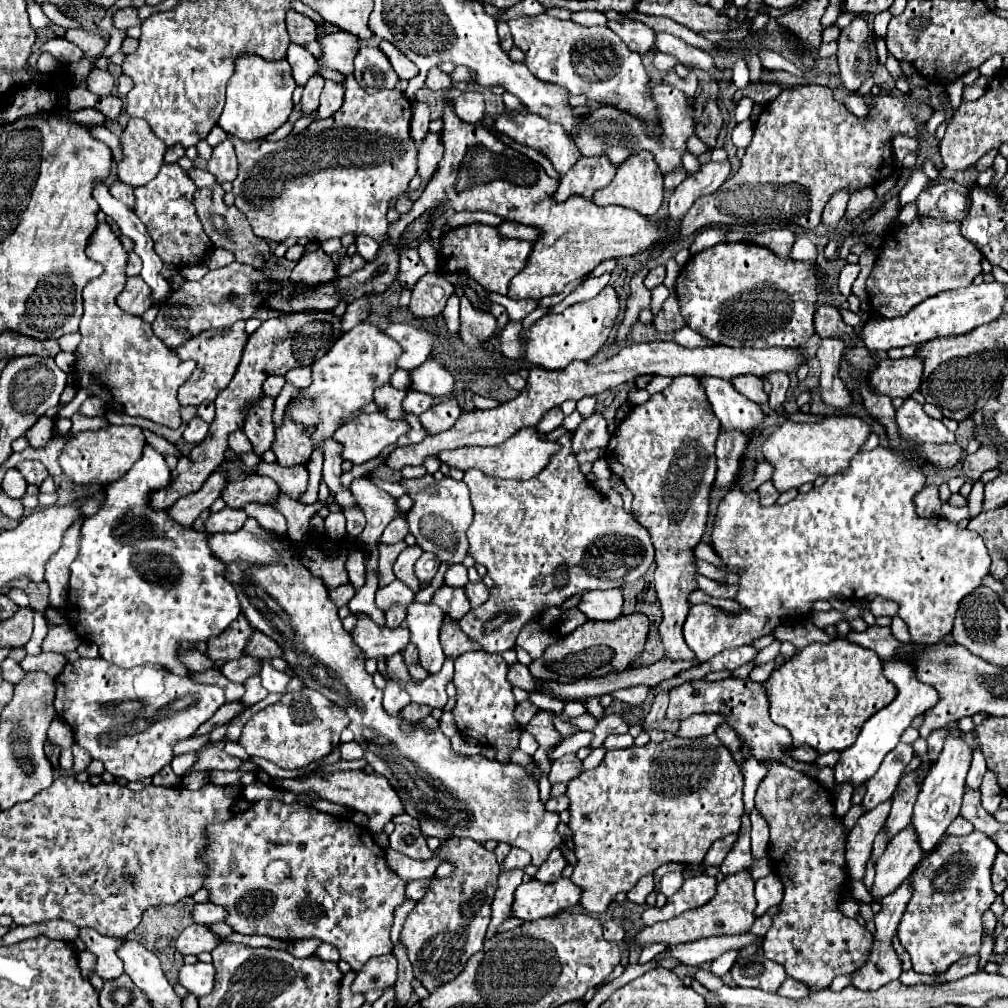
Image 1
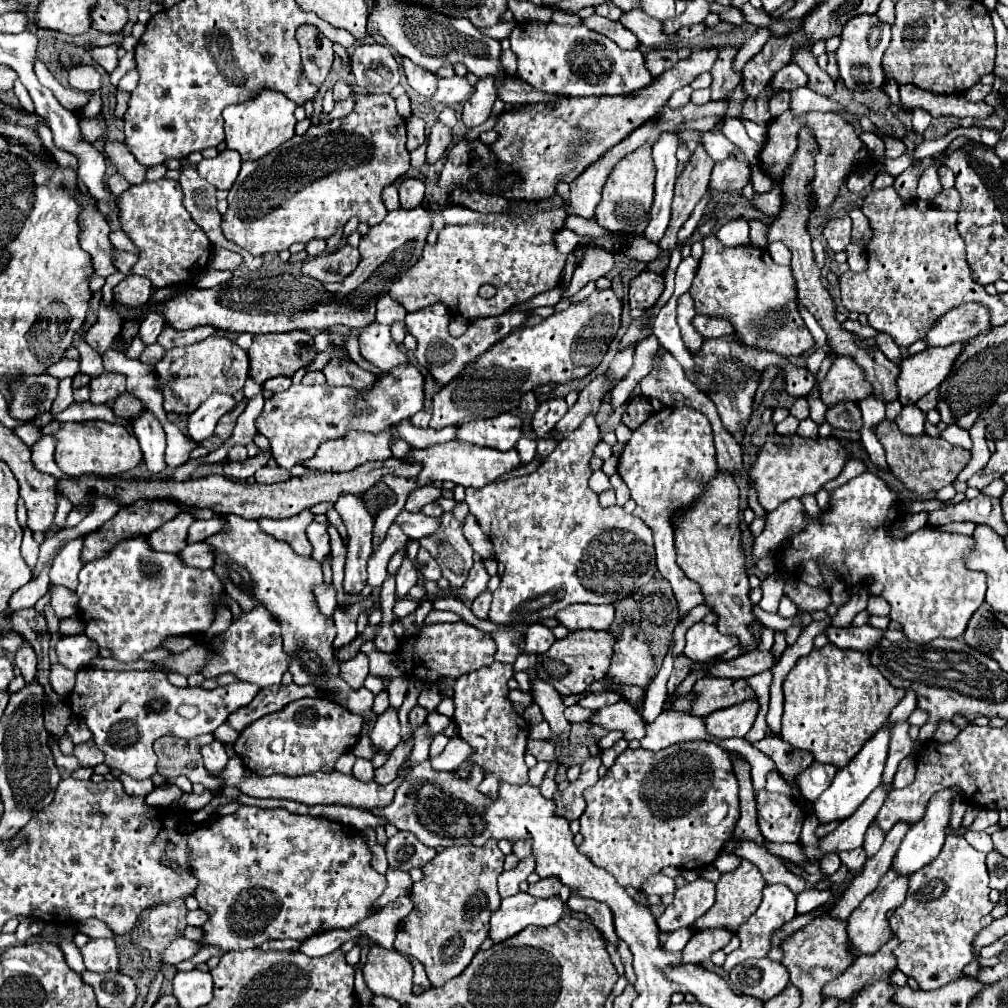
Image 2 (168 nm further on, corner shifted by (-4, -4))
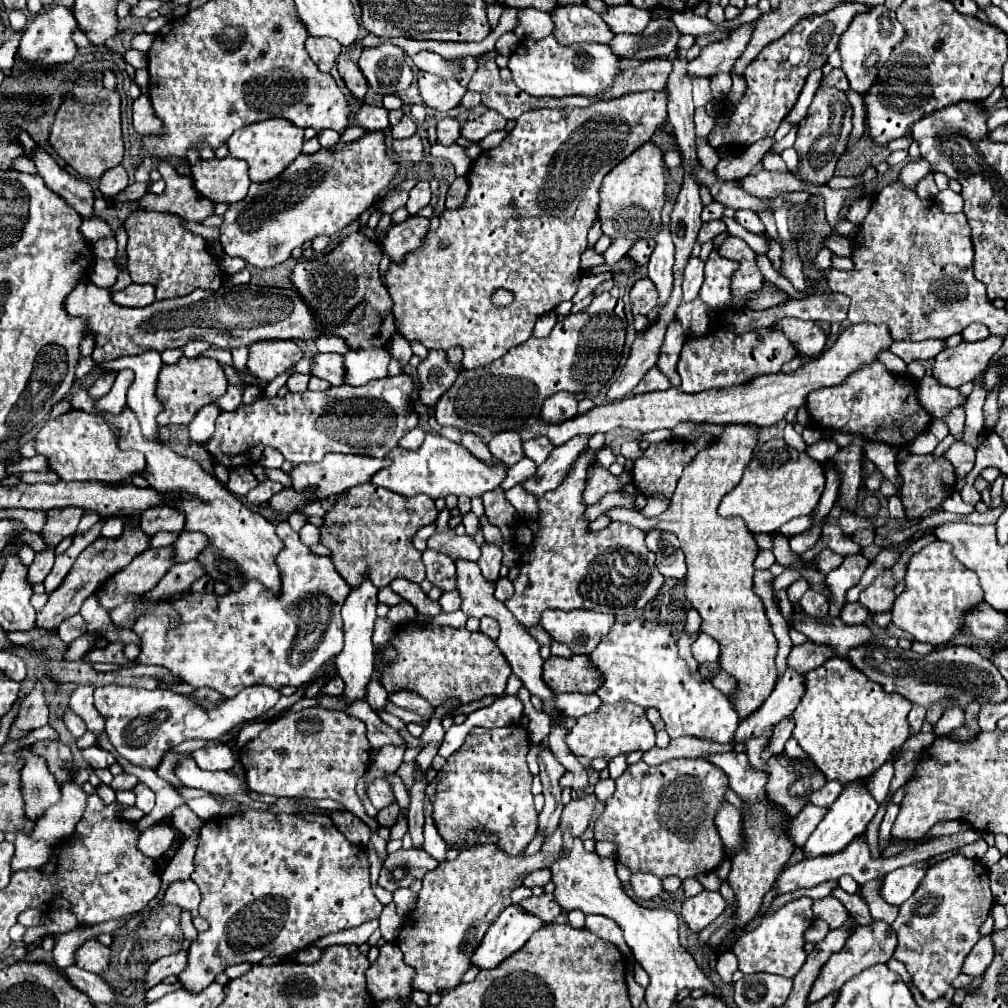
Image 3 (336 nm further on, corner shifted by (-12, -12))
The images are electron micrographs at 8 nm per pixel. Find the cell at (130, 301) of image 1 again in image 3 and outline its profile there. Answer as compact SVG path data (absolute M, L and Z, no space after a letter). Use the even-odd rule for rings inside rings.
M130 284L124 290L118 290L112 294L112 300L120 306L148 306L152 304L154 298L154 288L148 284Z

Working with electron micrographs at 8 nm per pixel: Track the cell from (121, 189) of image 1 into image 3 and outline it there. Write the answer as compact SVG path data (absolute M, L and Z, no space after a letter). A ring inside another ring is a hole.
M114 166L108 172L104 172L102 178L100 178L100 184L98 184L100 192L106 198L112 198L112 196L120 194L126 186L128 186L128 174L122 166Z

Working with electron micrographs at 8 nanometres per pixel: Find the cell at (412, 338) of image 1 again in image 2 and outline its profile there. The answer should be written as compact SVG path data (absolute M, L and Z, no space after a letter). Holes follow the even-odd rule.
M374 322L362 330L360 354L364 358L368 358L370 364L374 364L386 372L400 364L408 364L406 354L402 352L400 344L396 344L390 334L390 326L384 326L378 322Z

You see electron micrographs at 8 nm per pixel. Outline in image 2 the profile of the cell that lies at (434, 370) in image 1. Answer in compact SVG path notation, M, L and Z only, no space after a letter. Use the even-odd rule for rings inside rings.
M398 366L388 372L368 394L356 394L352 388L340 386L304 386L292 384L286 392L266 400L256 428L270 440L272 456L280 468L292 470L296 464L310 460L318 446L326 440L344 436L348 430L380 432L388 426L414 416L424 406L424 376L416 366Z

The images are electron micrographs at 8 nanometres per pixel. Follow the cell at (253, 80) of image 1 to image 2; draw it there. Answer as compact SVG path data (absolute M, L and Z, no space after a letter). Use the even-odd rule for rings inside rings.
M260 90L256 98L232 104L224 108L224 128L226 128L226 144L228 148L240 152L242 160L256 160L262 158L264 154L272 152L280 144L288 142L294 136L294 108L296 104L288 100L282 92L276 90Z

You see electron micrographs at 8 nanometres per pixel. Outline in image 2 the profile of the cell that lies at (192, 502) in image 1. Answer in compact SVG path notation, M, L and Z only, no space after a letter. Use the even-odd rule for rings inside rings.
M184 508L176 518L164 522L164 526L160 526L152 534L148 534L148 542L152 542L152 546L156 546L156 550L180 552L186 546L188 528L196 520L198 518L192 514L192 508Z

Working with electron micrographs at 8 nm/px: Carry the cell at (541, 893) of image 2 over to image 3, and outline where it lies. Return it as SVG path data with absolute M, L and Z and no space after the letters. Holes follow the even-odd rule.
M554 894L532 896L532 898L524 900L524 902L520 902L518 906L522 906L528 914L538 916L538 918L540 918L542 922L546 922L546 924L554 922L554 920L558 918L558 914L562 912L562 910L560 910L560 904L558 904L556 898L554 898Z

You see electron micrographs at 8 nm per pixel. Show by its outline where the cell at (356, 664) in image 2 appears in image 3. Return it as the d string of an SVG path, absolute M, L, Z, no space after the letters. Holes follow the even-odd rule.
M334 676L332 680L328 680L328 682L326 682L326 686L320 690L320 694L340 696L340 690L344 690L344 682L340 682L340 676Z

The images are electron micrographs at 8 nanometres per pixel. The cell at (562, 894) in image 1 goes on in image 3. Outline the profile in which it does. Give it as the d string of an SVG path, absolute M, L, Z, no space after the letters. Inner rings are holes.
M516 904L508 906L498 916L498 920L488 928L484 940L470 956L472 966L480 970L496 968L502 960L506 960L516 950L520 950L526 944L526 940L542 926L544 924L540 922L540 918L532 918L530 914L524 914L520 906Z

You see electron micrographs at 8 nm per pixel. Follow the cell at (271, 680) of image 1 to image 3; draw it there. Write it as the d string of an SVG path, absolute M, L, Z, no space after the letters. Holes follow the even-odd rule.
M278 522L276 534L284 542L282 552L276 558L282 576L282 590L274 594L264 584L250 580L236 592L226 592L224 596L216 592L192 592L188 590L180 600L174 602L174 610L178 614L178 626L170 626L168 616L146 614L136 620L132 626L134 634L140 638L140 654L138 664L154 664L166 668L170 674L180 678L182 682L202 688L208 686L224 698L234 698L242 688L264 684L274 690L284 686L302 686L316 678L318 670L334 658L342 650L342 618L340 608L350 592L350 586L336 574L332 560L328 556L314 556L310 554L308 546L304 546L298 534L290 528L290 524Z

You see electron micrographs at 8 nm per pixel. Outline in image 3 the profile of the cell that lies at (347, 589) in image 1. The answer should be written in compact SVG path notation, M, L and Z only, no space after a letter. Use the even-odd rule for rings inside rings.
M452 528L444 534L434 534L428 540L428 548L434 548L434 550L440 550L440 552L448 554L452 560L460 558L460 560L476 562L480 558L480 546L474 542L474 538L456 536Z

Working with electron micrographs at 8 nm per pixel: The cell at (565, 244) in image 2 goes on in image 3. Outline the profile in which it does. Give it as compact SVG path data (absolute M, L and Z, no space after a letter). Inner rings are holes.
M586 250L582 254L582 268L594 268L594 266L602 266L602 264L606 264L604 256L598 254L596 250Z

